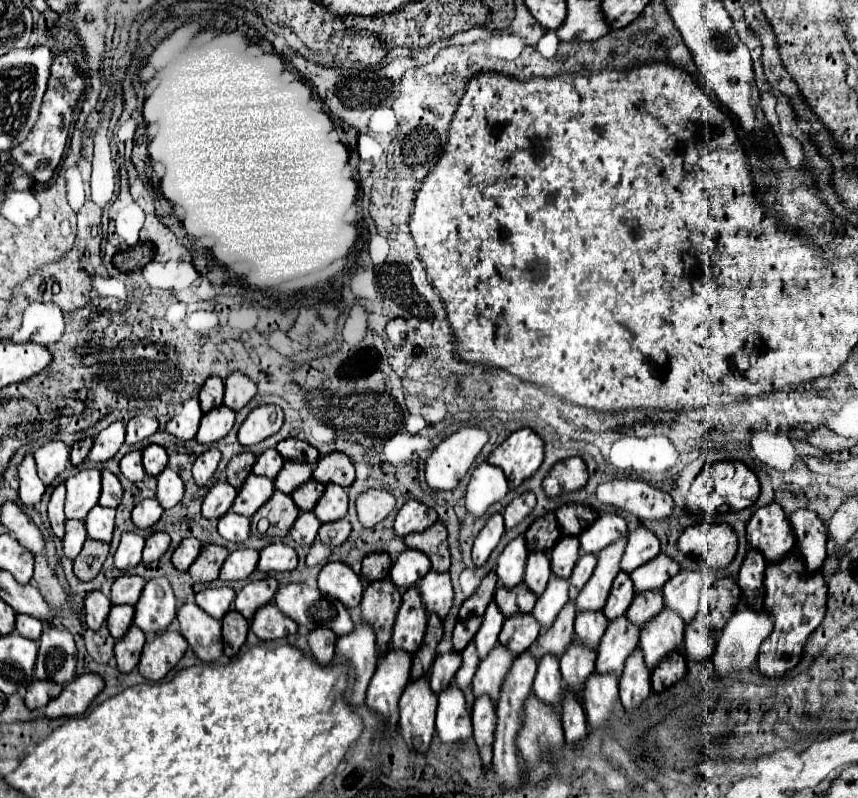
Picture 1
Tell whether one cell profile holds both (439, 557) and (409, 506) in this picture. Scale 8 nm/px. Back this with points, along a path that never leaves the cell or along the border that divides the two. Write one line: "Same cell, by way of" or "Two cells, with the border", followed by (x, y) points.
Two cells, with the border (403, 538), (412, 533), (426, 531), (426, 529), (432, 527), (439, 520)

